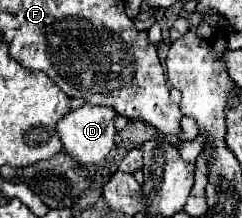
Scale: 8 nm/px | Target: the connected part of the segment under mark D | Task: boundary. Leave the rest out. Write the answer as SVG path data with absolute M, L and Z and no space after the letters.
M85 103L83 107L69 111L59 123L57 123L57 135L63 143L63 151L79 165L93 165L103 161L109 151L113 149L115 141L115 123L113 117L117 113L111 107L101 107L101 105L89 105Z

